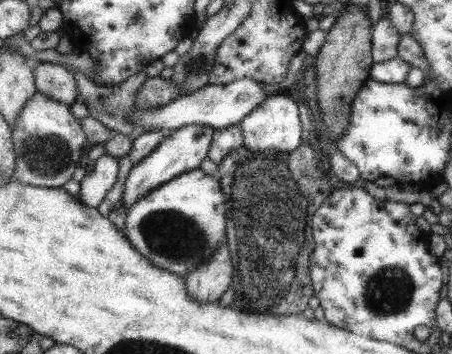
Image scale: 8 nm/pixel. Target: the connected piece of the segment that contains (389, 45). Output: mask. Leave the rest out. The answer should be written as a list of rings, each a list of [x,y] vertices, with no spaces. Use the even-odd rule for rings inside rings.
[[[388,16],[372,26],[371,30],[371,59],[379,63],[397,56],[397,44],[400,40],[399,33],[392,27]]]

